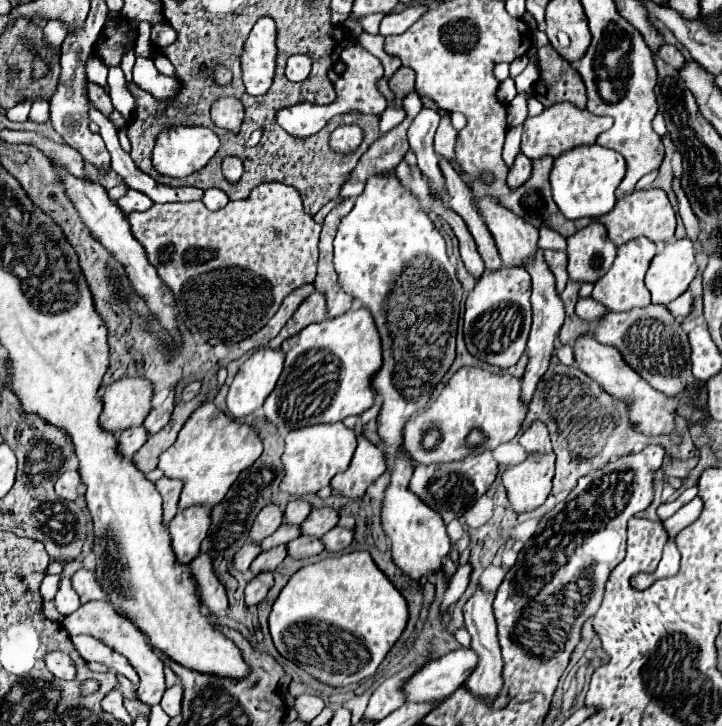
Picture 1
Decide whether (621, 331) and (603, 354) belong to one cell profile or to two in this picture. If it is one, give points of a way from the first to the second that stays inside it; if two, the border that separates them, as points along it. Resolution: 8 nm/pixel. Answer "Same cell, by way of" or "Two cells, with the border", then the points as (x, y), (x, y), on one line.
Two cells, with the border (591, 333), (593, 336), (596, 336), (598, 341), (617, 348), (621, 356), (628, 362), (628, 365), (631, 365), (632, 369), (640, 373), (650, 384)

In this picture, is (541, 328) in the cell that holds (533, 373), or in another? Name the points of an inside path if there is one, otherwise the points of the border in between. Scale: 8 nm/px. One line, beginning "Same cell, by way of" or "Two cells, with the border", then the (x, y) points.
Same cell, by way of (540, 351)

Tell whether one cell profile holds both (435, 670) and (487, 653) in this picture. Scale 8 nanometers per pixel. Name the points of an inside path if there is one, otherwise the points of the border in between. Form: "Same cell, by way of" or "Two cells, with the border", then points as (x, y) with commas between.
Two cells, with the border (465, 686), (468, 677), (470, 677), (477, 665), (477, 655), (469, 648)

